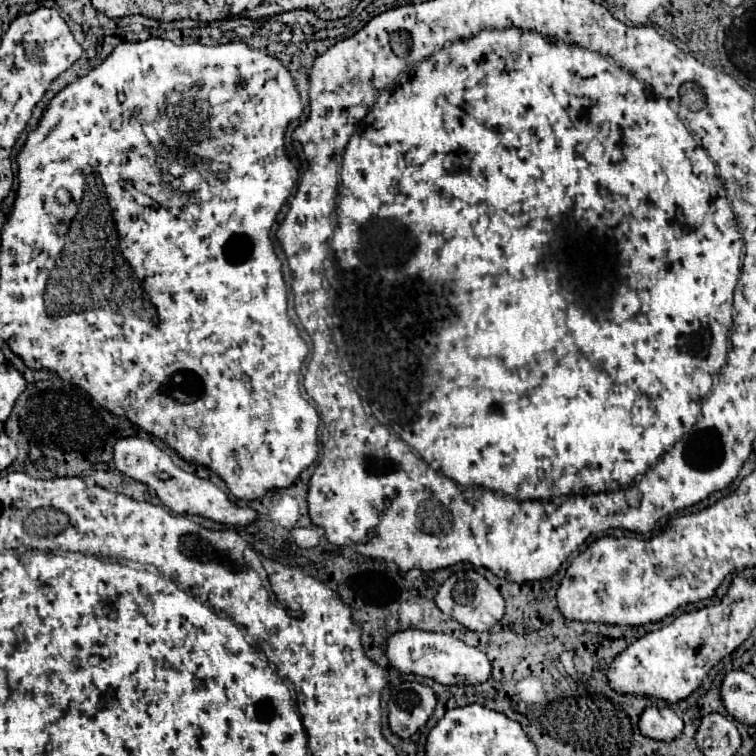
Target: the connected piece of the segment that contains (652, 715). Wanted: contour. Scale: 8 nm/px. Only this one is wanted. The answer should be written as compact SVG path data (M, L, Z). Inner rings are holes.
M648 706L640 714L638 726L640 726L640 732L644 736L648 736L652 740L670 742L670 740L674 740L682 732L684 724L670 708L666 708L666 716L664 716L656 706Z

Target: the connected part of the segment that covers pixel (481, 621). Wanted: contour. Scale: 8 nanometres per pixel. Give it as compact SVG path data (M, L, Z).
M470 572L468 576L464 574L452 574L442 588L438 590L436 604L444 614L450 614L454 620L458 620L462 626L466 626L472 632L486 632L494 624L498 624L506 612L504 608L504 598L502 594L488 584L488 580L476 572Z

